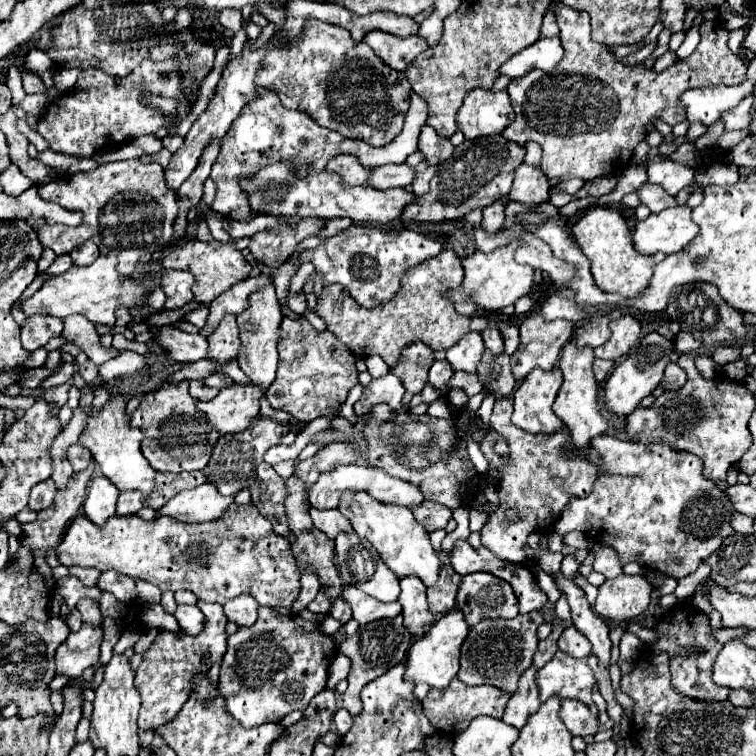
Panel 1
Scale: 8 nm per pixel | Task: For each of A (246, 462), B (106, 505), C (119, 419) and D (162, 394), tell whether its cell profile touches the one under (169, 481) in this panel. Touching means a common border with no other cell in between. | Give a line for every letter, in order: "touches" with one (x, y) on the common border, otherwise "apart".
A: touches (204, 475)
B: apart
C: touches (153, 486)
D: touches (178, 473)

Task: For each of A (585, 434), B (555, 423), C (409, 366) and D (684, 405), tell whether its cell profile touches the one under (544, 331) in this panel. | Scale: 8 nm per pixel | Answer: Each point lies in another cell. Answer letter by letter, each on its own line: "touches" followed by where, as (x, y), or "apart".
A: touches (561, 351)
B: touches (534, 369)
C: apart
D: apart

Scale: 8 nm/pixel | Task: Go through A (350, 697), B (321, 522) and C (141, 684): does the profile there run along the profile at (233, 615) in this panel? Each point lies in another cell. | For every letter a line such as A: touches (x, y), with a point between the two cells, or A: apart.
A: apart
B: apart
C: touches (224, 613)

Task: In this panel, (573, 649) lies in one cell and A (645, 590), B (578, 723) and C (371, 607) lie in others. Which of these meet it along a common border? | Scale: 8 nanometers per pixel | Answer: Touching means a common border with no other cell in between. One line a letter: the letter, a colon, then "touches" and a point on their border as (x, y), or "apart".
A: apart
B: apart
C: apart

